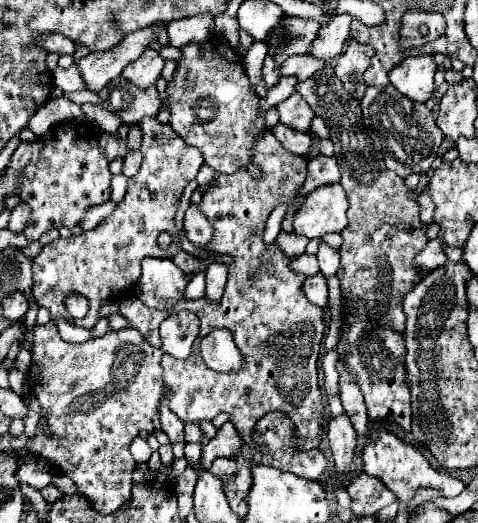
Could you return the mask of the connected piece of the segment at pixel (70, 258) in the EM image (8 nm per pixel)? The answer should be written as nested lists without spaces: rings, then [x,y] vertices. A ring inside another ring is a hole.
[[[147,117],[139,121],[139,125],[143,131],[143,163],[139,173],[131,177],[127,195],[117,205],[117,209],[103,223],[99,223],[99,227],[69,239],[59,237],[45,245],[43,251],[35,257],[33,297],[39,307],[51,311],[51,317],[63,317],[73,325],[89,329],[95,327],[103,303],[135,289],[135,283],[139,281],[141,261],[145,257],[171,259],[181,251],[175,213],[185,185],[195,179],[199,167],[203,165],[203,155],[197,147],[187,145],[179,135],[175,135],[169,125],[159,123],[157,117]],[[161,231],[167,231],[173,237],[171,247],[165,251],[157,249],[157,235]],[[67,293],[79,293],[89,299],[89,313],[83,319],[69,317],[63,305]]]

